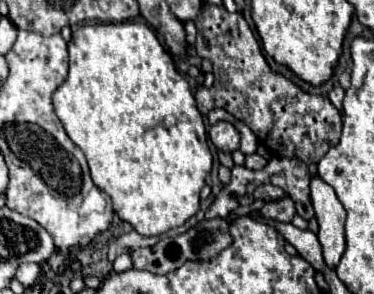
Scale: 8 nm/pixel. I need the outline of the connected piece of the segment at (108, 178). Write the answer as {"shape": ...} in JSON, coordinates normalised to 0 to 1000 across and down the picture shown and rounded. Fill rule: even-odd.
{"shape":[[[326,75],[326,82],[230,82],[214,88],[193,109],[193,136],[182,143],[182,177],[187,177],[187,231],[182,231],[182,259],[171,265],[171,279],[144,306],[139,320],[139,354],[150,374],[150,395],[160,401],[176,456],[193,469],[193,483],[203,497],[219,503],[219,517],[230,524],[235,565],[241,565],[241,592],[251,626],[283,653],[299,673],[299,701],[305,721],[332,748],[348,755],[358,769],[364,789],[374,789],[380,803],[422,803],[439,796],[455,776],[471,776],[481,762],[492,762],[508,735],[519,735],[535,707],[535,646],[551,619],[551,599],[561,592],[570,558],[570,534],[551,483],[551,435],[545,435],[545,408],[540,388],[524,367],[524,340],[508,313],[503,279],[476,252],[476,238],[465,231],[460,190],[455,177],[428,150],[422,122],[412,116],[412,102],[385,82],[385,75]]]}

